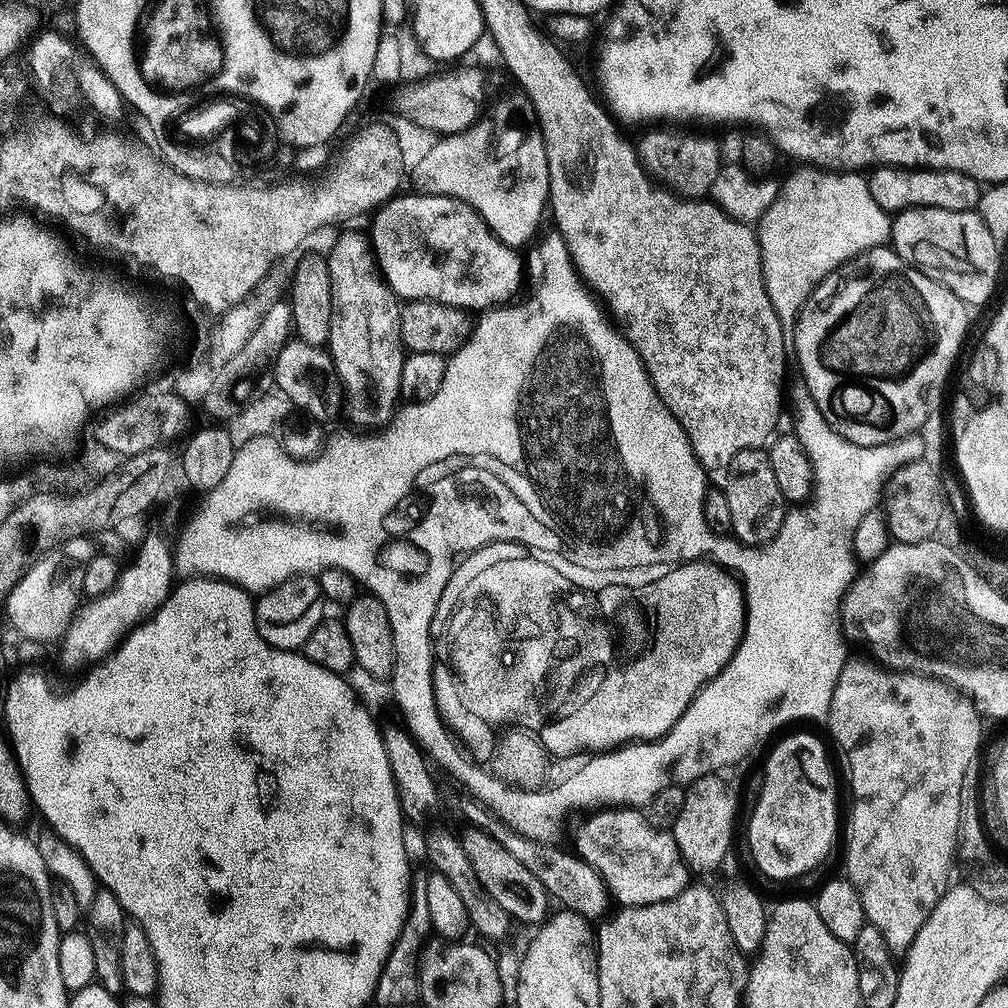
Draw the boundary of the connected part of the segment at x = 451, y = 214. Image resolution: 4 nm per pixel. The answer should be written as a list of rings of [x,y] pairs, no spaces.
[[[404,195],[393,196],[371,217],[372,254],[396,297],[404,302],[433,300],[465,310],[487,310],[511,297],[508,295],[519,284],[520,272],[522,276],[521,253],[517,249],[503,244],[464,200]]]

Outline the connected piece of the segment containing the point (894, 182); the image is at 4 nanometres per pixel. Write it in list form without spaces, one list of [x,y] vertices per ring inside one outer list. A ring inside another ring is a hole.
[[[876,166],[867,173],[868,189],[874,202],[889,214],[903,212],[906,208],[941,208],[955,212],[971,212],[977,207],[982,188],[961,172],[941,168],[901,168]]]

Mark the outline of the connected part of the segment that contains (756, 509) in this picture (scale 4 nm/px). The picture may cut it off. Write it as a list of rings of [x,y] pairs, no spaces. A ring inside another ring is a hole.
[[[751,448],[734,454],[726,469],[728,481],[722,484],[726,502],[730,502],[730,515],[734,526],[732,536],[745,546],[763,546],[772,543],[786,528],[786,501],[778,482],[774,479],[774,469],[764,448]]]

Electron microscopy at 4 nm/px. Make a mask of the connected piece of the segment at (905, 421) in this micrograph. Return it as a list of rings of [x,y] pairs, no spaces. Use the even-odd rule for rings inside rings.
[[[881,246],[872,248],[869,252],[862,252],[859,256],[849,260],[848,263],[840,265],[838,271],[831,278],[823,280],[818,287],[812,291],[812,297],[805,302],[800,310],[800,316],[796,319],[796,358],[800,362],[804,378],[808,388],[807,395],[811,396],[822,418],[839,436],[849,440],[851,444],[862,446],[874,446],[885,444],[891,440],[897,440],[912,432],[920,432],[932,416],[932,411],[940,404],[944,396],[944,383],[952,372],[952,363],[964,344],[964,335],[968,332],[969,305],[957,298],[952,291],[938,282],[934,282],[926,274],[922,274],[911,264],[905,262],[891,247]]]

